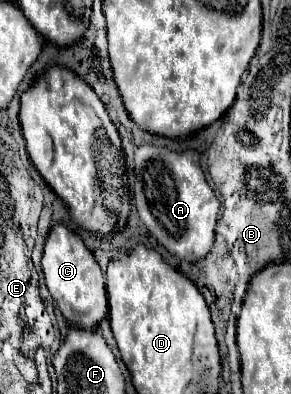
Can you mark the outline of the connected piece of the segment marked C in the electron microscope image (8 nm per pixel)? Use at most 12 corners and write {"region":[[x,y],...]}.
{"region":[[55,224],[43,276],[65,320],[95,328],[105,276],[79,234]]}

